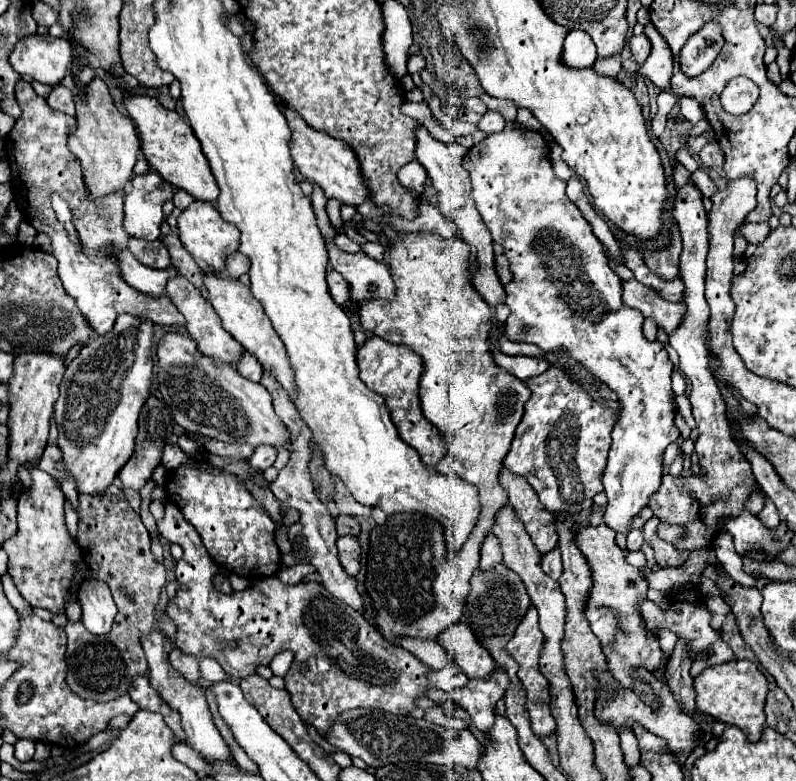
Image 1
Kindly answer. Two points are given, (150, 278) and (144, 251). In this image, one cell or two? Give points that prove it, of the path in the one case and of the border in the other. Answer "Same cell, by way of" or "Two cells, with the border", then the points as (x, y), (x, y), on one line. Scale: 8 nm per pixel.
Two cells, with the border (127, 248), (135, 256), (135, 259), (138, 259), (139, 263), (143, 264), (144, 266), (151, 267), (151, 269), (160, 270), (170, 268)

